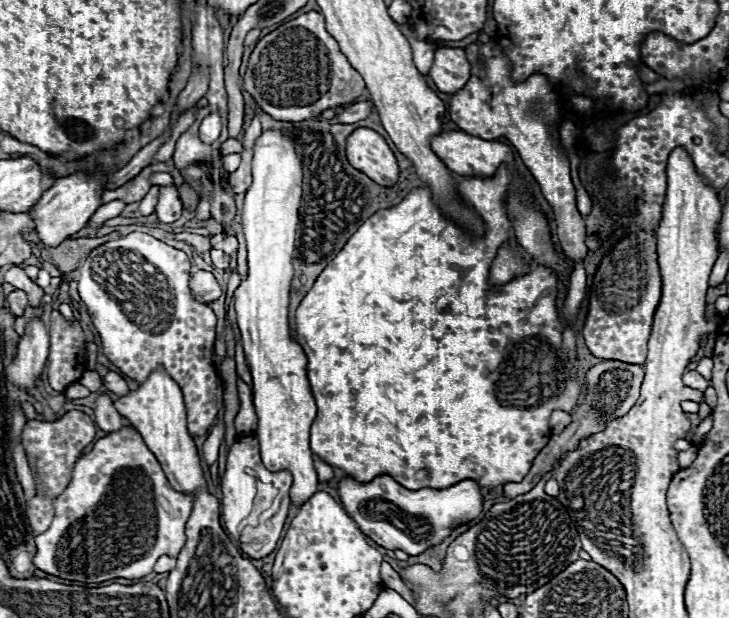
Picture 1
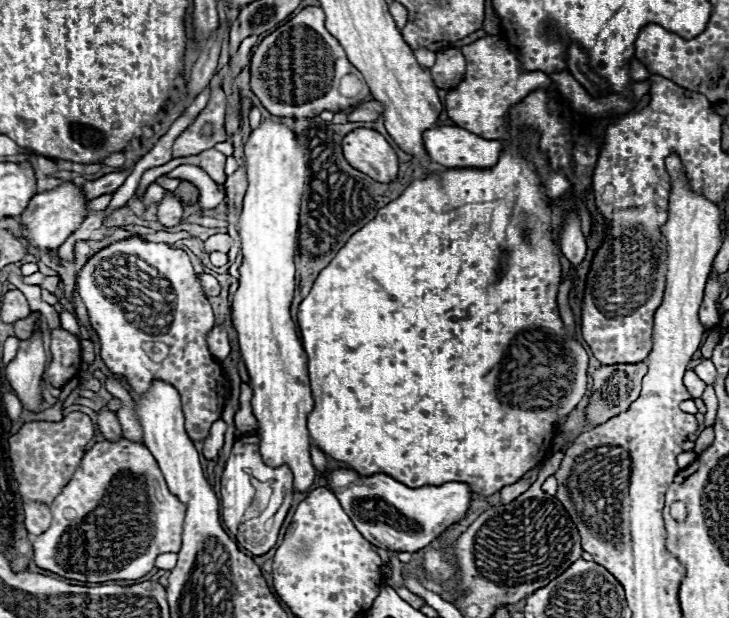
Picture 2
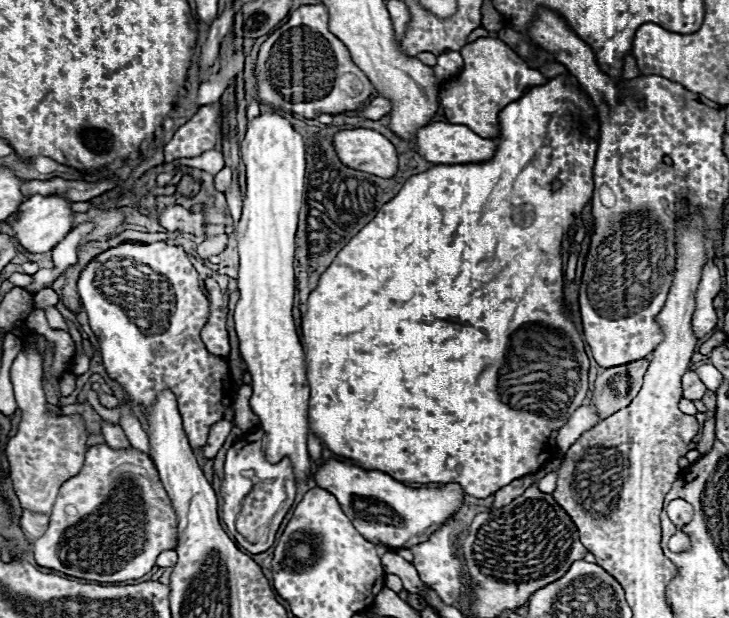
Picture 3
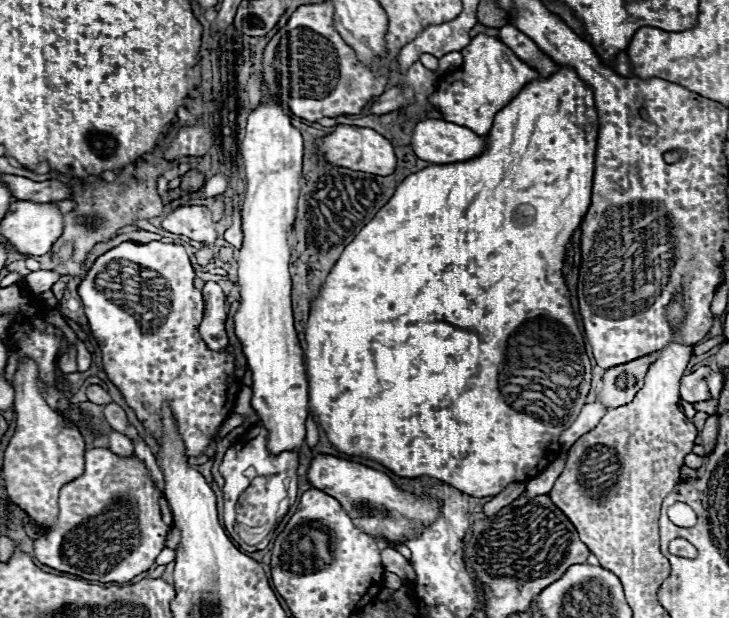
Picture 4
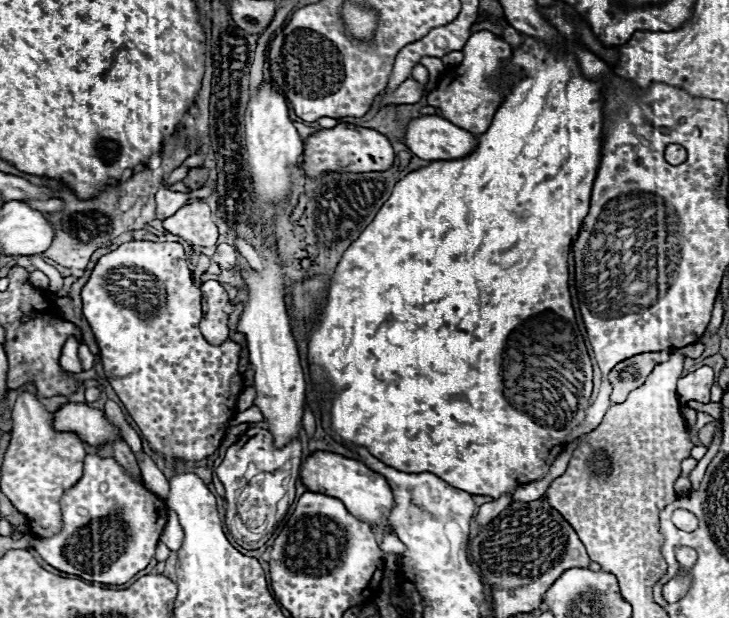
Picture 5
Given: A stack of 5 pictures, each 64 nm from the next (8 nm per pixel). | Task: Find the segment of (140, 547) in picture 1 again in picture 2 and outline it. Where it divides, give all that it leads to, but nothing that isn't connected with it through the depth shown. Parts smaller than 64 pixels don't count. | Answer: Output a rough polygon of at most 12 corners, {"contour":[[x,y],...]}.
{"contour":[[98,442],[50,506],[38,568],[136,580],[180,550],[154,456]]}

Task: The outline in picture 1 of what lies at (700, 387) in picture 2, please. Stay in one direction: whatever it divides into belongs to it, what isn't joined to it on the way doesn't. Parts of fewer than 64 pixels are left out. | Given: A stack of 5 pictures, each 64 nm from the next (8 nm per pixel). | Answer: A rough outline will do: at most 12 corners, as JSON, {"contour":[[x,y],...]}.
{"contour":[[686,372],[684,384],[688,388],[704,392],[708,380],[704,380],[698,372]]}

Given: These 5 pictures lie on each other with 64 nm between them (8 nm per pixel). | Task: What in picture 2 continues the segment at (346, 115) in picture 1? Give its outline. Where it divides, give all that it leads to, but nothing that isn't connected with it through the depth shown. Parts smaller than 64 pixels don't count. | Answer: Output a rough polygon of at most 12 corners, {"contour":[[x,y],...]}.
{"contour":[[378,100],[358,104],[350,122],[374,122],[384,112]]}

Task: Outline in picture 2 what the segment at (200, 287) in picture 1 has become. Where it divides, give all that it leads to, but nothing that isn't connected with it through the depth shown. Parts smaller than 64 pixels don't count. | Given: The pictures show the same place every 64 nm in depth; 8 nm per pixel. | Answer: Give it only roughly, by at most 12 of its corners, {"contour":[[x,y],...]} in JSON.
{"contour":[[200,274],[206,296],[218,296],[218,280],[210,274]]}

